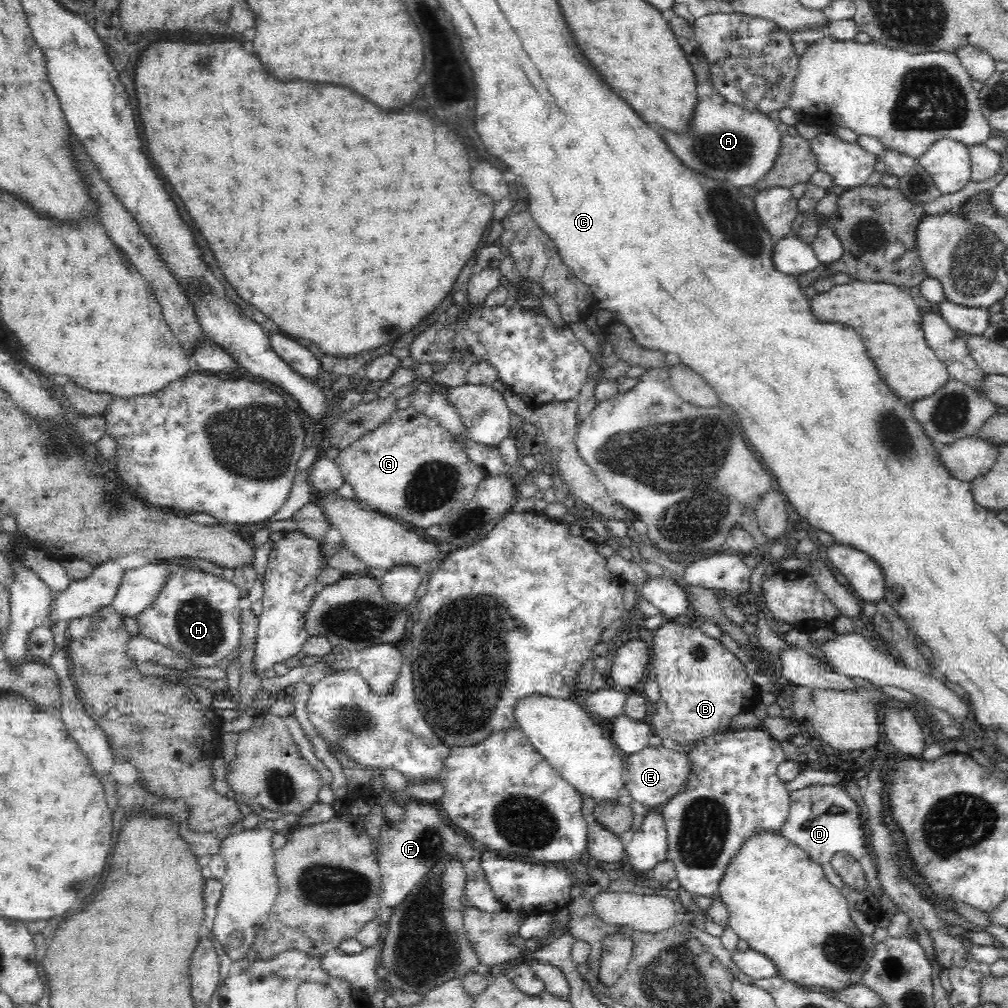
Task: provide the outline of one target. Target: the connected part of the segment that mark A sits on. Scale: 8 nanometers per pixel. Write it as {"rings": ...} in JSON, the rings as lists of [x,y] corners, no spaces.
{"rings":[[[719,93],[699,98],[692,118],[692,130],[676,134],[660,130],[674,155],[686,166],[718,180],[730,181],[740,187],[754,185],[768,175],[775,166],[784,129],[765,114],[748,112],[730,104]]]}

